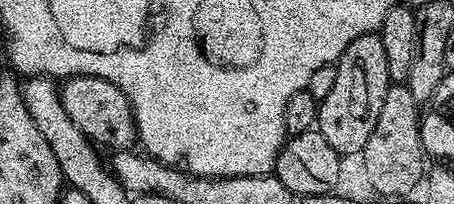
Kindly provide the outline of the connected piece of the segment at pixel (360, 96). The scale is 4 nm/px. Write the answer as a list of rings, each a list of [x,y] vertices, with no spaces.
[[[379,33],[358,36],[358,40],[350,43],[346,52],[342,52],[335,67],[334,88],[330,88],[330,96],[319,99],[318,129],[322,136],[326,136],[326,144],[330,144],[330,148],[334,148],[341,156],[359,155],[366,148],[366,140],[370,140],[370,132],[374,132],[374,124],[378,124],[382,100],[386,100],[390,85],[386,47]]]

